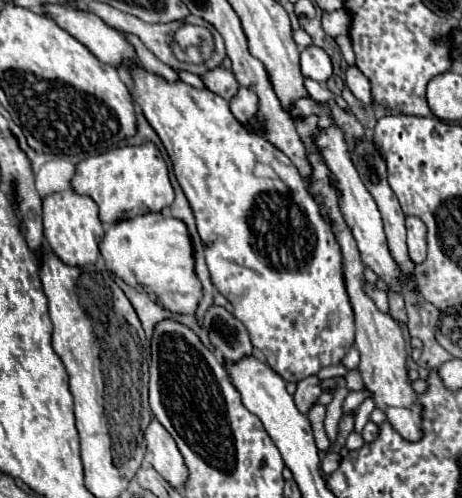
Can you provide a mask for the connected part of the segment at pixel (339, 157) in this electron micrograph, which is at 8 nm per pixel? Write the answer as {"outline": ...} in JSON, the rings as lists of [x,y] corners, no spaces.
{"outline":[[[302,96],[298,100],[292,102],[290,106],[290,114],[292,118],[296,120],[304,120],[308,116],[316,116],[318,118],[318,132],[314,136],[314,146],[318,148],[324,164],[328,166],[330,170],[330,184],[336,188],[338,192],[338,206],[340,206],[340,212],[358,244],[358,250],[360,250],[360,256],[362,256],[362,262],[372,268],[380,278],[384,278],[388,282],[390,288],[394,290],[400,290],[404,286],[402,282],[402,274],[396,266],[396,262],[392,260],[390,252],[388,252],[388,246],[386,246],[386,236],[384,236],[384,228],[382,228],[382,216],[380,216],[380,210],[372,198],[372,194],[368,192],[368,188],[364,186],[364,182],[360,180],[360,174],[352,162],[352,156],[350,156],[350,148],[346,144],[346,136],[342,132],[342,128],[336,124],[336,120],[332,118],[332,112],[328,108],[328,104],[322,104],[322,102],[316,102],[314,98],[308,98],[308,96]]]}

